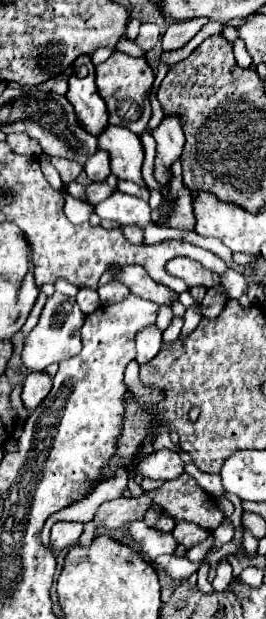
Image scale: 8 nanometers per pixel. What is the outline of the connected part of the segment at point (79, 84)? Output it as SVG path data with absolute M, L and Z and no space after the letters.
M79 56L75 60L75 68L85 66L89 70L89 74L85 78L71 78L69 82L69 90L67 90L67 100L73 104L75 114L79 124L91 132L91 134L101 134L101 130L109 124L109 116L107 116L107 108L105 102L101 100L97 86L95 86L95 66L91 62L89 56Z

